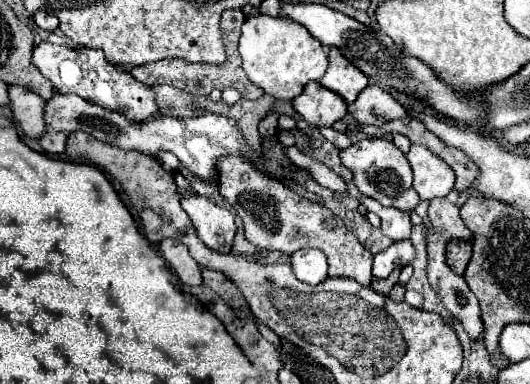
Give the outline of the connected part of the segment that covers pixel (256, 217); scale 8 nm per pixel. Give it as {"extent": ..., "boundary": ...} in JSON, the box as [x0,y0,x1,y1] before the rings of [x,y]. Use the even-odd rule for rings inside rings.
{"extent":[218,155,372,287],"boundary":[[[228,155],[218,161],[220,195],[240,215],[246,239],[260,249],[294,253],[304,247],[314,247],[328,257],[330,277],[352,277],[360,285],[370,287],[372,281],[372,253],[360,245],[358,237],[348,231],[344,221],[324,205],[306,201],[282,181],[258,171],[244,157]]]}

